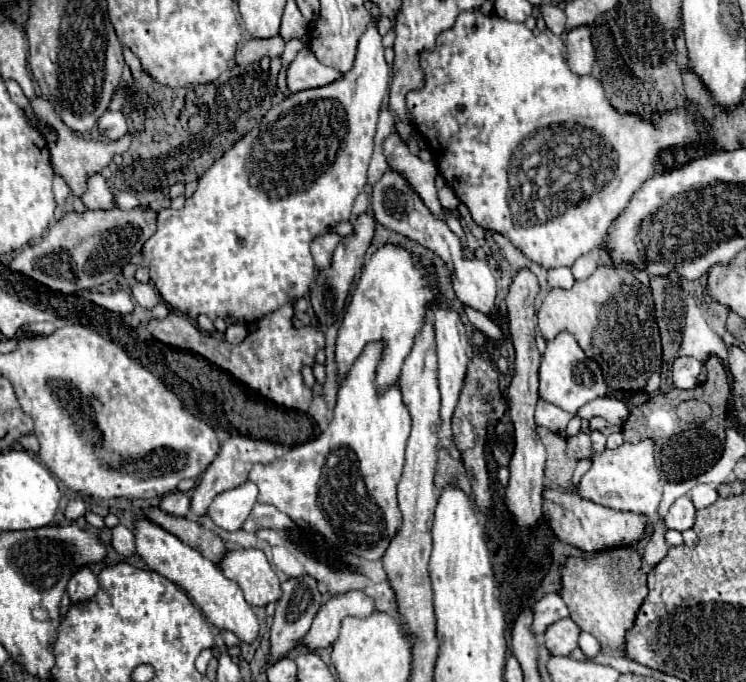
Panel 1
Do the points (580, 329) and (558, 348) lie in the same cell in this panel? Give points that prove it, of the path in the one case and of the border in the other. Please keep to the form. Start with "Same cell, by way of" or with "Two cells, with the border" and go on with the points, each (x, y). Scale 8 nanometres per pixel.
Two cells, with the border (546, 342), (555, 339), (561, 331), (568, 331), (575, 337), (585, 355), (593, 358), (600, 365), (605, 381)

